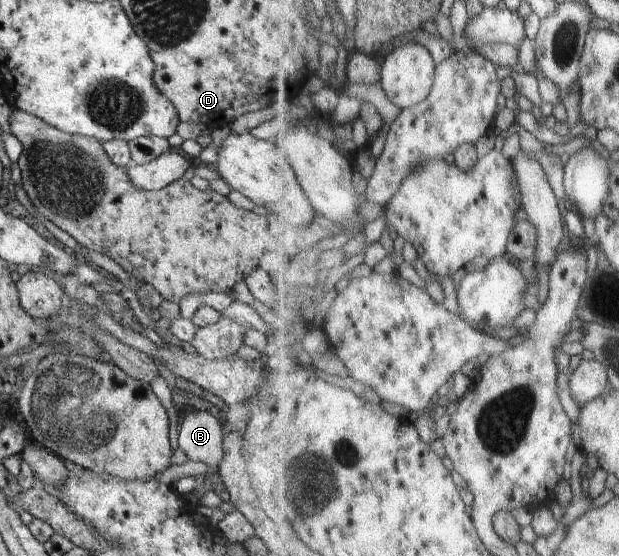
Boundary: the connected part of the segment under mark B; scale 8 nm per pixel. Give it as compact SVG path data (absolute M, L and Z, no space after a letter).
M192 408L178 431L179 447L192 461L218 466L223 460L224 427L210 412Z

